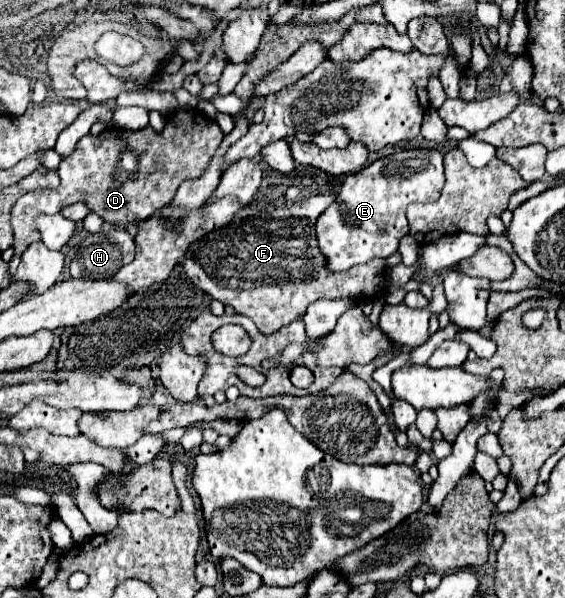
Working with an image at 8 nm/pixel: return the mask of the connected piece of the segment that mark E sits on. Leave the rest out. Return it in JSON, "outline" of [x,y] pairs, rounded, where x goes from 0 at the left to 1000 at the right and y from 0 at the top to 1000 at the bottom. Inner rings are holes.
{"outline":[[[722,249],[722,253],[708,253],[697,259],[665,266],[658,276],[619,293],[609,303],[595,336],[559,370],[563,410],[566,410],[566,420],[581,430],[581,446],[588,453],[616,453],[627,443],[651,440],[658,430],[687,430],[697,420],[704,420],[708,400],[715,393],[722,393],[719,346],[733,336],[758,339],[758,336],[772,336],[779,329],[779,319],[786,313],[782,266],[786,266],[782,256],[768,253],[768,249]],[[676,380],[683,383],[683,390],[669,390]]]}

